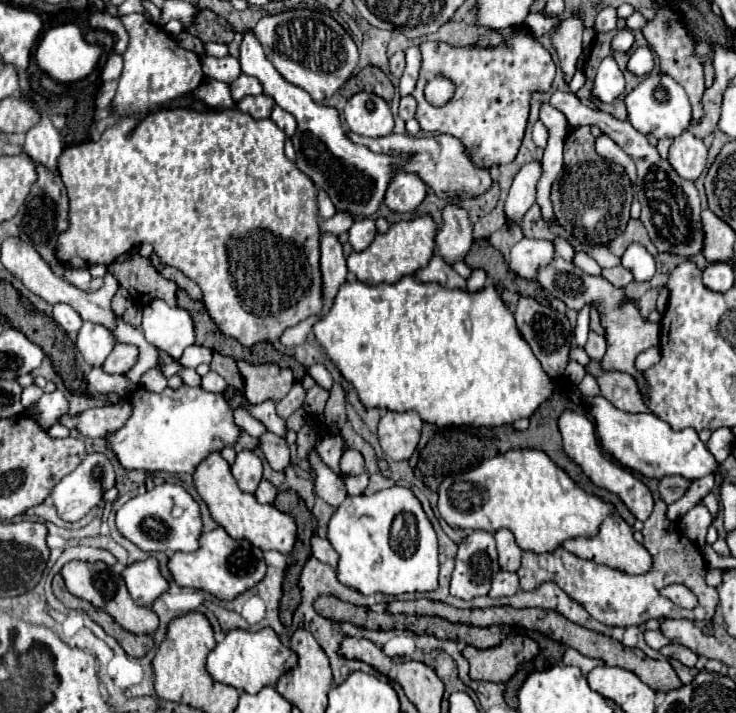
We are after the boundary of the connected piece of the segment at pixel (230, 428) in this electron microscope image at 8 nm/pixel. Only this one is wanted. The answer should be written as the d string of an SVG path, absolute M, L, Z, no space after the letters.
M182 384L180 388L172 390L166 388L164 392L156 394L156 392L148 392L142 386L138 386L130 398L128 398L130 406L132 406L132 414L126 420L126 424L108 434L106 436L106 444L108 448L116 454L118 462L126 468L126 470L148 470L148 472L188 472L192 474L194 468L198 466L198 462L202 462L202 458L206 458L210 452L214 450L222 450L224 446L234 446L234 442L238 440L238 432L240 428L234 424L232 420L232 408L230 404L224 400L222 394L214 394L214 392L206 392L202 388L190 388L186 384Z

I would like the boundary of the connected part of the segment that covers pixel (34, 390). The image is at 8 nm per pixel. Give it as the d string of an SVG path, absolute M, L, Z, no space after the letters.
M32 384L32 386L28 386L28 388L22 390L22 404L24 404L24 406L34 404L42 394L44 394L44 392L42 392L36 384Z

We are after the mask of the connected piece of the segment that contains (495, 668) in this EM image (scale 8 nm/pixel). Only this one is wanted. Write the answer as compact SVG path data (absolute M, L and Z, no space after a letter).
M510 634L492 648L478 650L474 646L466 646L462 650L462 656L470 664L470 678L488 682L508 682L516 668L536 654L538 644L526 634Z

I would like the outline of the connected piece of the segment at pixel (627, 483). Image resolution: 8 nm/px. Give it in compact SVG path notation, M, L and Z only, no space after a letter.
M566 410L560 418L558 418L558 428L560 428L560 434L562 434L562 444L564 444L564 450L566 454L584 470L584 474L592 480L594 486L598 488L604 488L608 492L614 492L616 496L622 498L622 502L628 506L628 510L638 518L638 520L646 520L650 514L652 514L652 508L654 508L654 498L652 498L652 492L648 490L648 486L638 480L628 468L620 468L612 458L608 458L602 448L598 446L598 438L596 438L596 432L594 432L594 422L586 416L586 414L580 414L580 412L574 412L574 410Z

